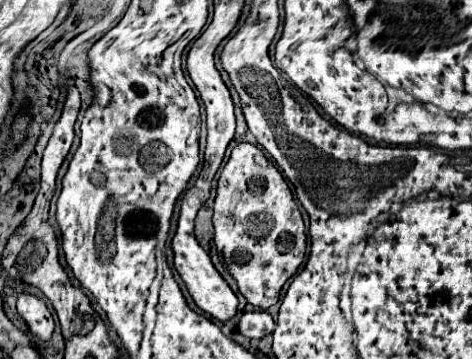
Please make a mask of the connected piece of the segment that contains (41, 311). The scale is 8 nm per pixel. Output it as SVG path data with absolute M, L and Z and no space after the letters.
M20 293L18 295L18 313L40 341L50 339L50 335L54 331L54 321L42 299L38 299L36 295L30 295L30 293Z

